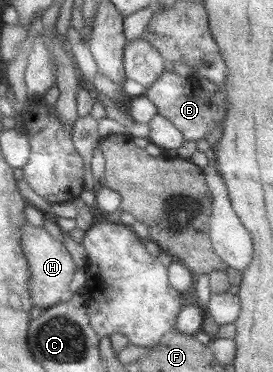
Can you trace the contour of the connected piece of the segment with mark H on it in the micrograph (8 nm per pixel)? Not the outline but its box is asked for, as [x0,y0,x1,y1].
[21,221,77,310]

